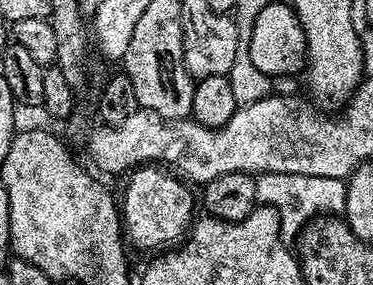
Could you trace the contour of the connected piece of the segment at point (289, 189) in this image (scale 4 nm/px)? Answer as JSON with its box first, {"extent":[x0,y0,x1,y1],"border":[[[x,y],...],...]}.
{"extent":[256,172,347,244],"border":[[[267,172],[259,173],[256,179],[257,201],[261,205],[276,209],[277,214],[279,214],[280,236],[287,244],[293,243],[309,222],[313,221],[319,214],[343,213],[347,193],[347,183],[344,180],[326,178],[320,175],[290,175],[281,172]]]}

